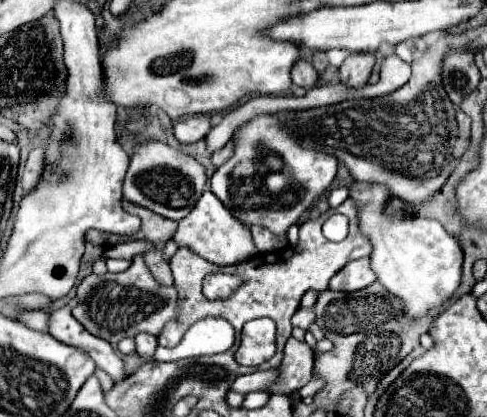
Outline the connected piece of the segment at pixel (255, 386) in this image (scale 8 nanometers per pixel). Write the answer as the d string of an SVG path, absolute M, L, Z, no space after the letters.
M278 369L258 371L258 373L252 373L252 375L242 375L232 383L230 389L236 391L236 393L242 393L242 395L250 393L250 391L260 391L260 389L270 387L276 381L276 375L278 375Z

